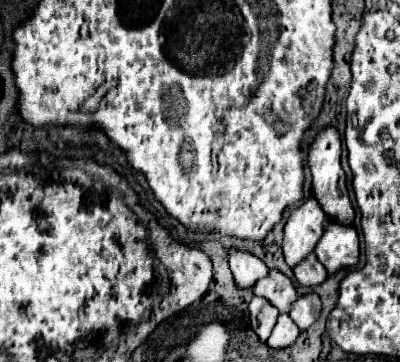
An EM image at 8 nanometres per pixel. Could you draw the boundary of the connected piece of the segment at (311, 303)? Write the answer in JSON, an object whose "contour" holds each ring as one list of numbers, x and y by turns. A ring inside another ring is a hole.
{"contour":[[308,293,304,297,298,297,298,301,292,305,292,321,300,327,300,331,306,331,320,315,322,305,316,293]]}

